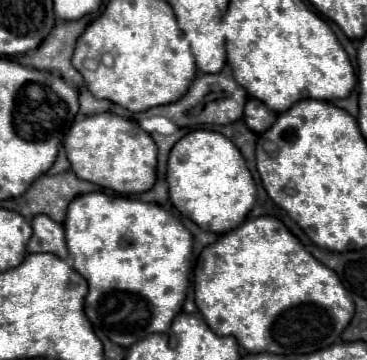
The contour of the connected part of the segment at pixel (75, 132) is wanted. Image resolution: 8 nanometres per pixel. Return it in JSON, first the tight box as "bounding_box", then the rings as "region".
{"bounding_box":[63,113,157,195],"region":[[[113,113],[81,117],[65,135],[63,145],[71,169],[79,179],[101,185],[105,189],[113,189],[123,195],[145,193],[155,183],[157,145],[151,135],[143,131],[135,121],[117,117]]]}

